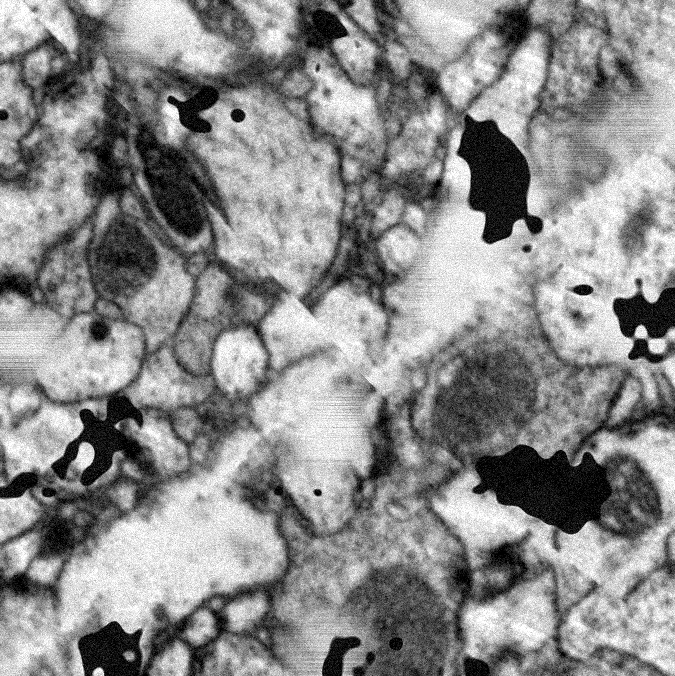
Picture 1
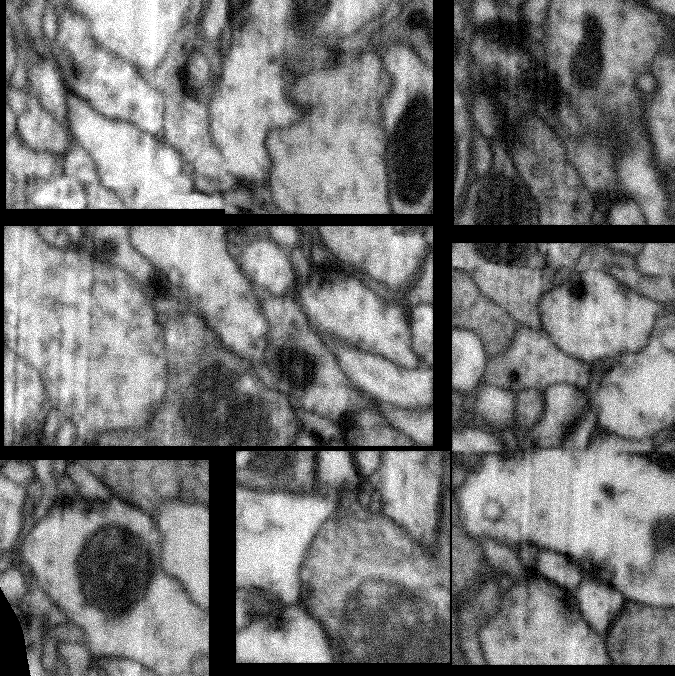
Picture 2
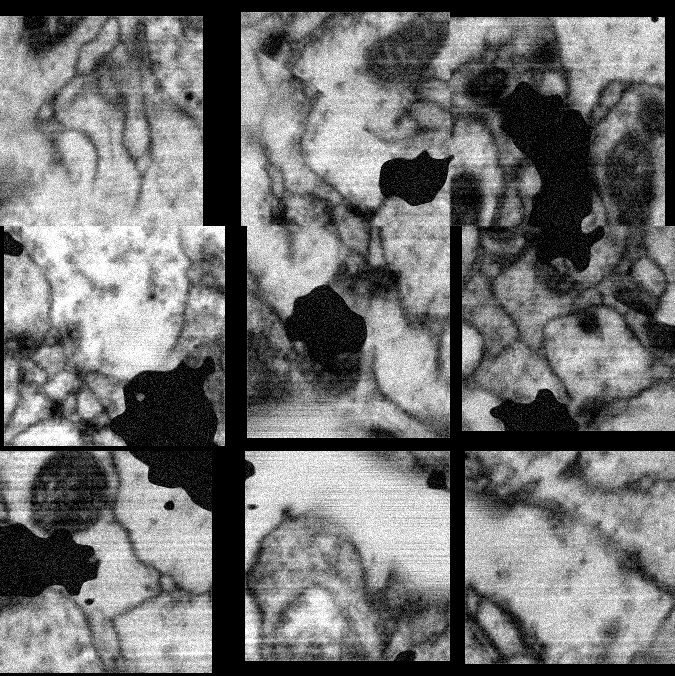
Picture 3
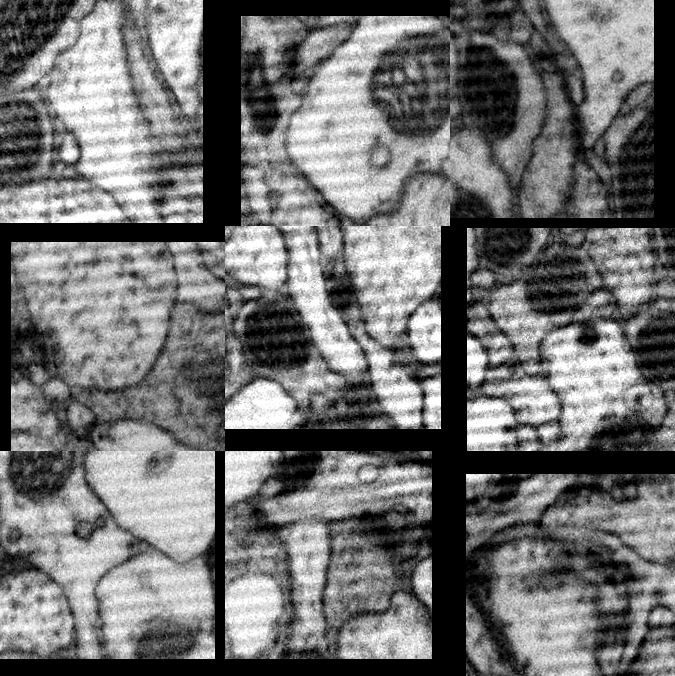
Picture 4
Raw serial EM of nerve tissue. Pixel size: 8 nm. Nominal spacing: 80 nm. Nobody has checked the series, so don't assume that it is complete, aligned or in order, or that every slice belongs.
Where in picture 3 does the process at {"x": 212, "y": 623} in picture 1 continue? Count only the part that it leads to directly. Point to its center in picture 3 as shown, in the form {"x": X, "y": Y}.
{"x": 503, "y": 629}

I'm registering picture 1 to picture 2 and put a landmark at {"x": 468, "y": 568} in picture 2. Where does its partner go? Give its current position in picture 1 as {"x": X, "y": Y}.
{"x": 284, "y": 595}

